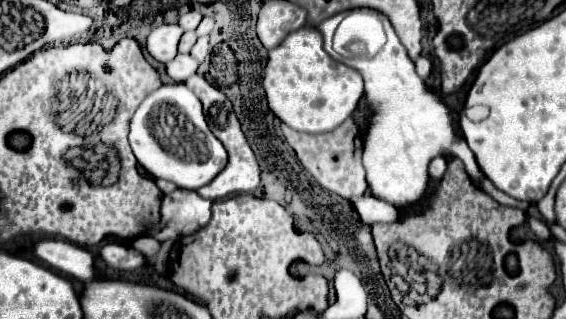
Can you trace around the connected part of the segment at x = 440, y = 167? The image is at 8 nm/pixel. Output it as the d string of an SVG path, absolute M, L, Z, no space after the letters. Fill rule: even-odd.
M437 157L434 158L428 168L429 176L434 182L439 182L443 175L445 174L445 171L447 170L447 160L445 157Z

